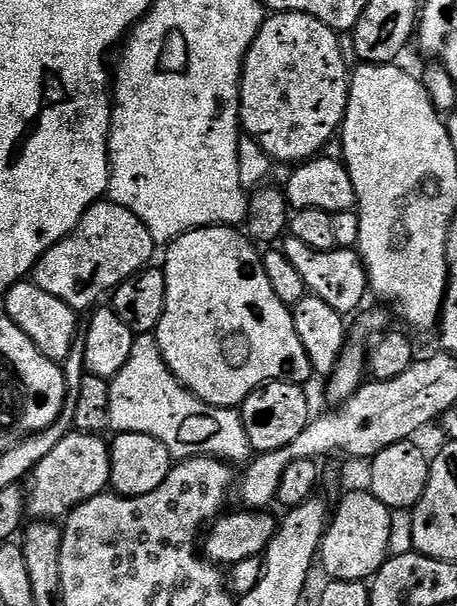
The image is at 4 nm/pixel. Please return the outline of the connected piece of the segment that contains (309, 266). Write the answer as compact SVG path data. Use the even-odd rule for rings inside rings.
M291 235L283 241L282 251L302 276L307 291L322 298L322 302L326 302L326 306L330 306L336 312L349 314L348 312L354 311L363 302L364 295L369 295L368 271L364 268L359 251L335 247L329 252L319 252L314 250L314 246L306 246L306 242Z

